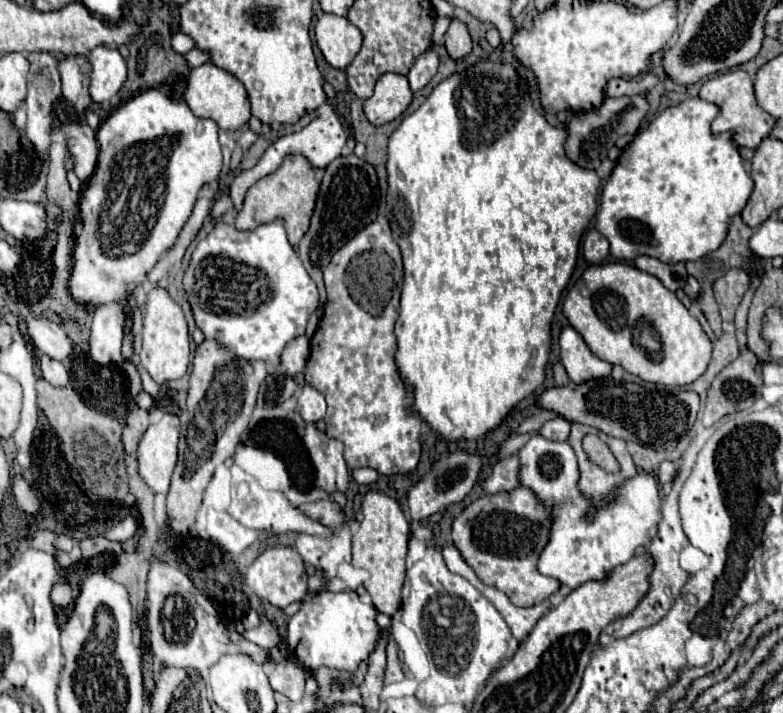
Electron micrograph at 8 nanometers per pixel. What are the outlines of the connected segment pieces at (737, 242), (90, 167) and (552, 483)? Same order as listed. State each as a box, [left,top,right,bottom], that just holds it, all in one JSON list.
[[687,215,763,339],[55,103,99,183],[519,435,661,589]]

